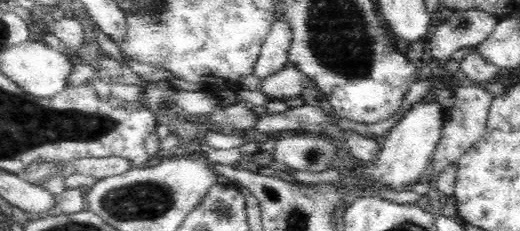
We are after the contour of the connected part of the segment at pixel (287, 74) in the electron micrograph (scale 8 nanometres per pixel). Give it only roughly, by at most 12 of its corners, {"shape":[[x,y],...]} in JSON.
{"shape":[[288,62],[261,80],[260,91],[274,101],[296,103],[307,76]]}

